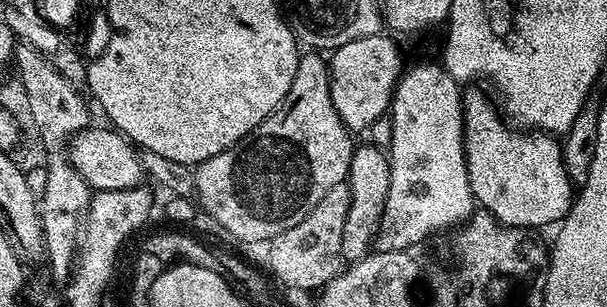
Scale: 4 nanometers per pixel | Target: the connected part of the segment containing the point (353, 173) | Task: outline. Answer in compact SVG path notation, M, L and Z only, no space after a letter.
M365 144L357 145L353 149L346 179L352 199L346 212L346 228L342 232L340 249L340 257L345 263L351 264L362 260L373 249L393 177L394 171L389 155L381 147Z

